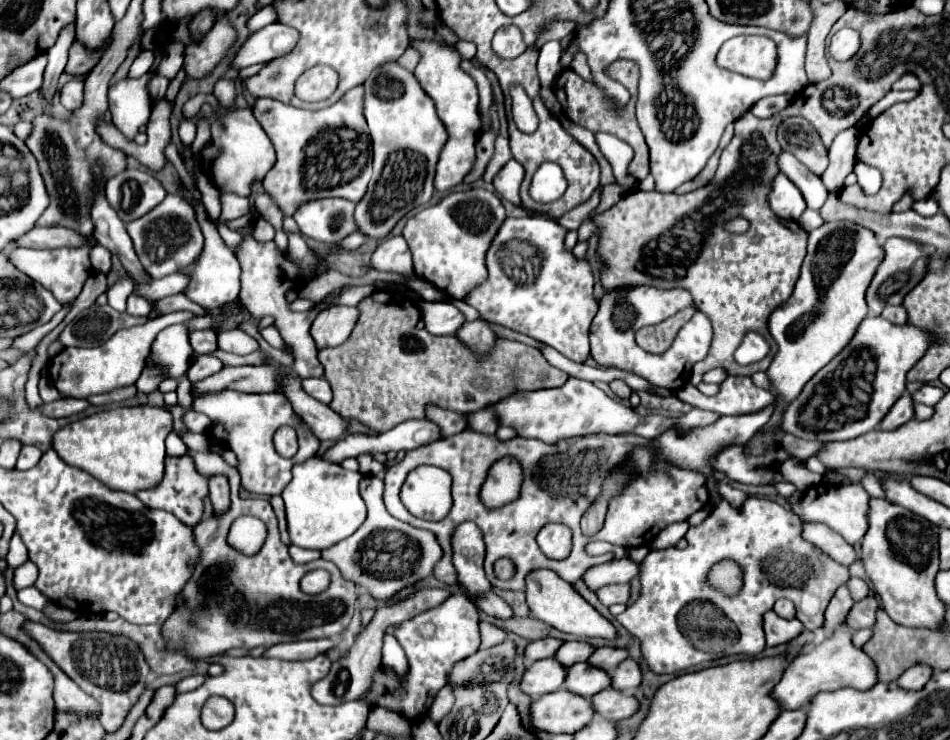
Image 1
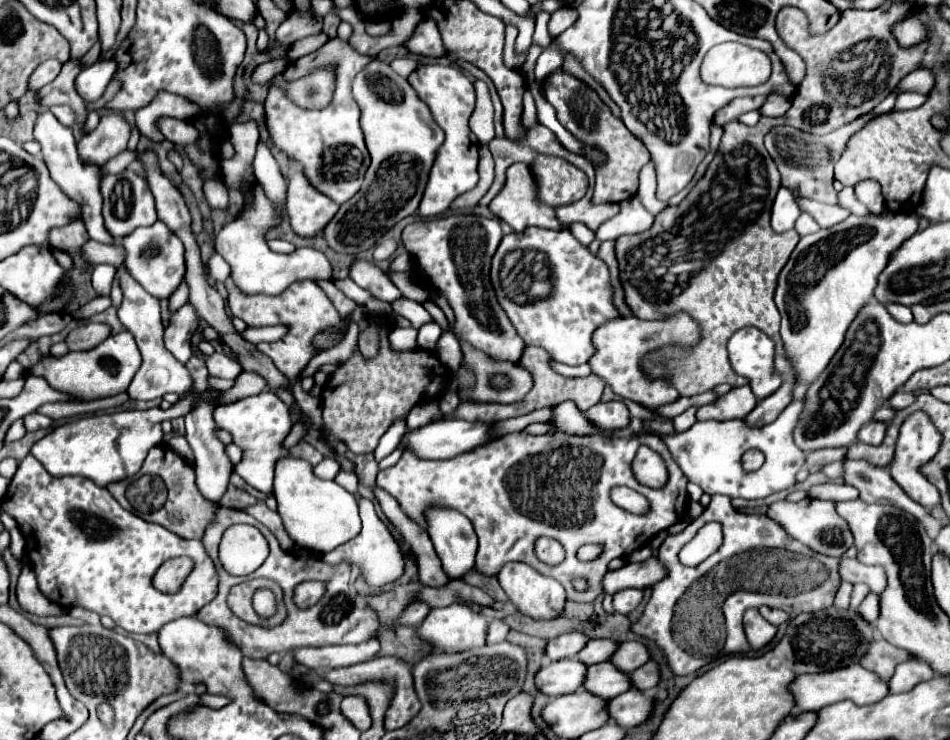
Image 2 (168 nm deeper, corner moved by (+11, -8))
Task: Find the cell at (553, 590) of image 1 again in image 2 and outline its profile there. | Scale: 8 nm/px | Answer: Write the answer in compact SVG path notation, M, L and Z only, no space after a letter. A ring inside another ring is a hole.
M507 563L497 575L499 585L507 593L507 599L523 613L533 619L555 619L563 613L565 607L565 589L551 577L537 573L527 563Z

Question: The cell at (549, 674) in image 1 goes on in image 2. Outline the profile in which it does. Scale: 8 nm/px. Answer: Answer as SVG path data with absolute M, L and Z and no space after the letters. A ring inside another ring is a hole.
M561 659L547 663L535 677L537 687L549 695L549 699L555 699L565 693L573 693L579 687L583 687L587 675L587 665L577 659Z

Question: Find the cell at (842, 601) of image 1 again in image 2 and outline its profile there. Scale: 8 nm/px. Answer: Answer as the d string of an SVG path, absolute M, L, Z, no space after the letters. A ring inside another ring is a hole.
M843 581L837 595L835 595L835 605L837 607L849 607L849 599L851 599L851 591L853 591L853 585Z

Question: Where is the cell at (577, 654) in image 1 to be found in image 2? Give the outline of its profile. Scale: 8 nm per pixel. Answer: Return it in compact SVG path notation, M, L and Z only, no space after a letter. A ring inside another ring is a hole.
M591 639L585 645L585 649L577 655L577 659L581 659L585 665L603 663L603 661L609 661L613 657L617 647L619 647L619 643L613 639Z

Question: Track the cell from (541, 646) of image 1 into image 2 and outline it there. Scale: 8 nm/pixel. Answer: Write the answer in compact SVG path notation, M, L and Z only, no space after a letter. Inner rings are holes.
M569 631L563 635L557 635L555 639L549 641L545 655L551 661L559 661L559 659L567 659L567 657L575 657L585 645L587 645L589 637L581 631Z

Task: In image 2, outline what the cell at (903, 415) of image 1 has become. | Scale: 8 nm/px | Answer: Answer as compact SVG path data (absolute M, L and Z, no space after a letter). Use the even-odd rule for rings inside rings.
M865 423L865 427L861 427L857 439L861 443L867 443L867 445L879 445L885 437L885 423Z

